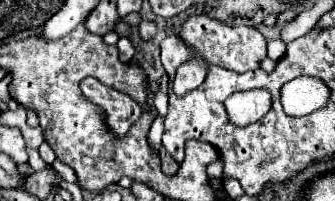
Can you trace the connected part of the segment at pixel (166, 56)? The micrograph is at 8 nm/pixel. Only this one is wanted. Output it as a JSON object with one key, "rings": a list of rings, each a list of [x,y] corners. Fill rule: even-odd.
{"rings":[[[167,36],[161,42],[161,62],[165,72],[169,74],[169,86],[173,84],[175,78],[175,70],[185,64],[185,60],[189,60],[189,56],[193,56],[193,52],[189,52],[189,48],[185,48],[185,44],[181,44],[179,36]]]}

